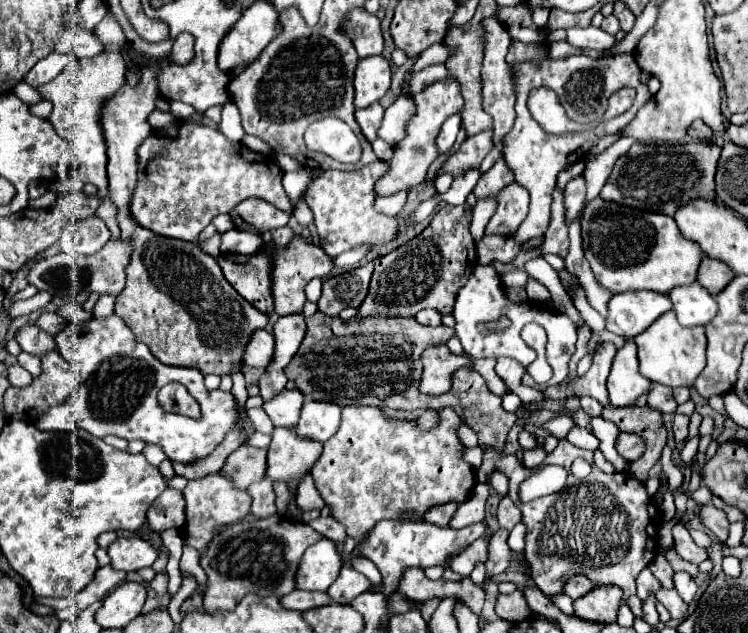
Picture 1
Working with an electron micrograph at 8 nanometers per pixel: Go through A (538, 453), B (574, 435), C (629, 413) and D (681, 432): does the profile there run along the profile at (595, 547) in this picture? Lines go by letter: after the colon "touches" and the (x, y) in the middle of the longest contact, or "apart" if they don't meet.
A: touches (526, 466)
B: touches (578, 446)
C: touches (635, 478)
D: apart

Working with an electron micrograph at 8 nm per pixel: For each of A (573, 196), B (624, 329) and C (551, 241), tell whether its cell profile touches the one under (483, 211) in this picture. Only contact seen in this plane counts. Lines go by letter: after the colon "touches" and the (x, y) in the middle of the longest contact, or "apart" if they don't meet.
A: apart
B: apart
C: apart

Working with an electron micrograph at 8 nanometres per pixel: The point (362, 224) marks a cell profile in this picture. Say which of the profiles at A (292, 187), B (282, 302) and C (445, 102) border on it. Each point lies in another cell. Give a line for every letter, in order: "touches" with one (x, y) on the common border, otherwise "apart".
A: touches (308, 185)
B: touches (325, 252)
C: touches (378, 179)

